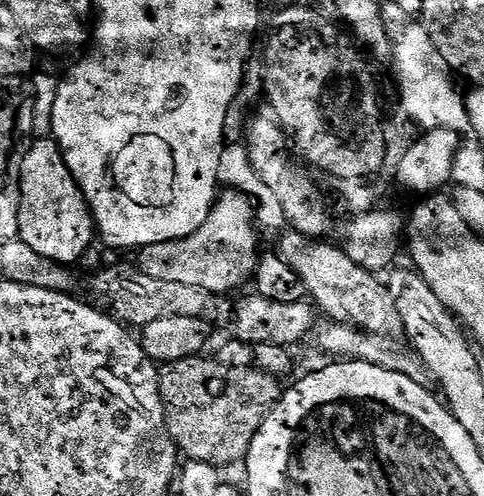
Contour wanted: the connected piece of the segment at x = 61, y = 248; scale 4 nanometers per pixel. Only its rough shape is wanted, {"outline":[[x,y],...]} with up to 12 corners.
{"outline":[[55,139],[20,171],[19,239],[75,265],[94,225]]}

